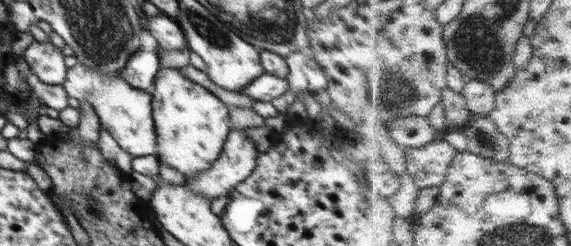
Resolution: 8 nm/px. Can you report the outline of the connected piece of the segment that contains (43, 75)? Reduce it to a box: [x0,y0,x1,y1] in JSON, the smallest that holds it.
[25,39,67,85]

